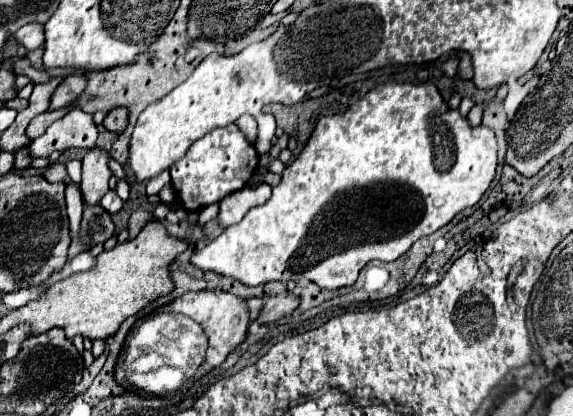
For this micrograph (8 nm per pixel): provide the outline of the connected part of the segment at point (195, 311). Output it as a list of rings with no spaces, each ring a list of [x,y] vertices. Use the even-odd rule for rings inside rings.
[[[197,291],[197,293],[185,293],[183,297],[175,299],[171,305],[163,307],[163,311],[173,311],[173,313],[181,313],[191,317],[195,323],[199,323],[207,335],[209,347],[207,347],[207,357],[205,363],[201,365],[203,369],[199,369],[197,377],[203,377],[205,373],[209,373],[211,369],[219,367],[225,357],[239,345],[245,341],[247,337],[247,327],[249,327],[249,309],[247,309],[247,301],[233,295],[233,293],[225,293],[225,291]]]

